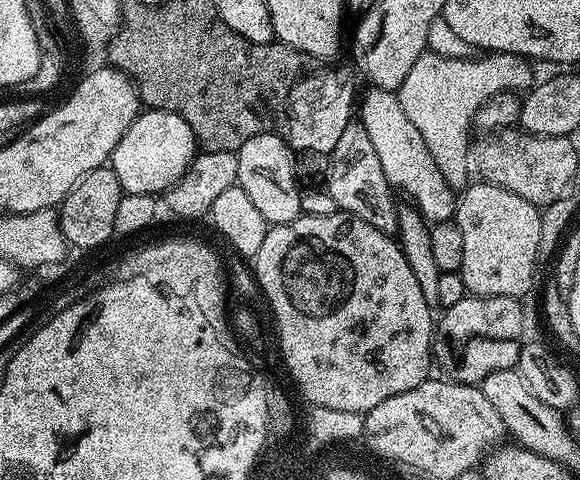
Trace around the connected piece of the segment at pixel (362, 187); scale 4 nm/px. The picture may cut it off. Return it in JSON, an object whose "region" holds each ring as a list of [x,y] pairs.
{"region":[[[350,122],[346,126],[339,142],[328,152],[327,161],[329,165],[325,168],[323,187],[331,194],[331,198],[335,198],[337,209],[349,216],[363,218],[363,222],[367,222],[367,226],[373,226],[375,230],[388,234],[396,233],[399,204],[393,201],[394,189],[389,185],[382,163],[379,162],[362,124]]]}

